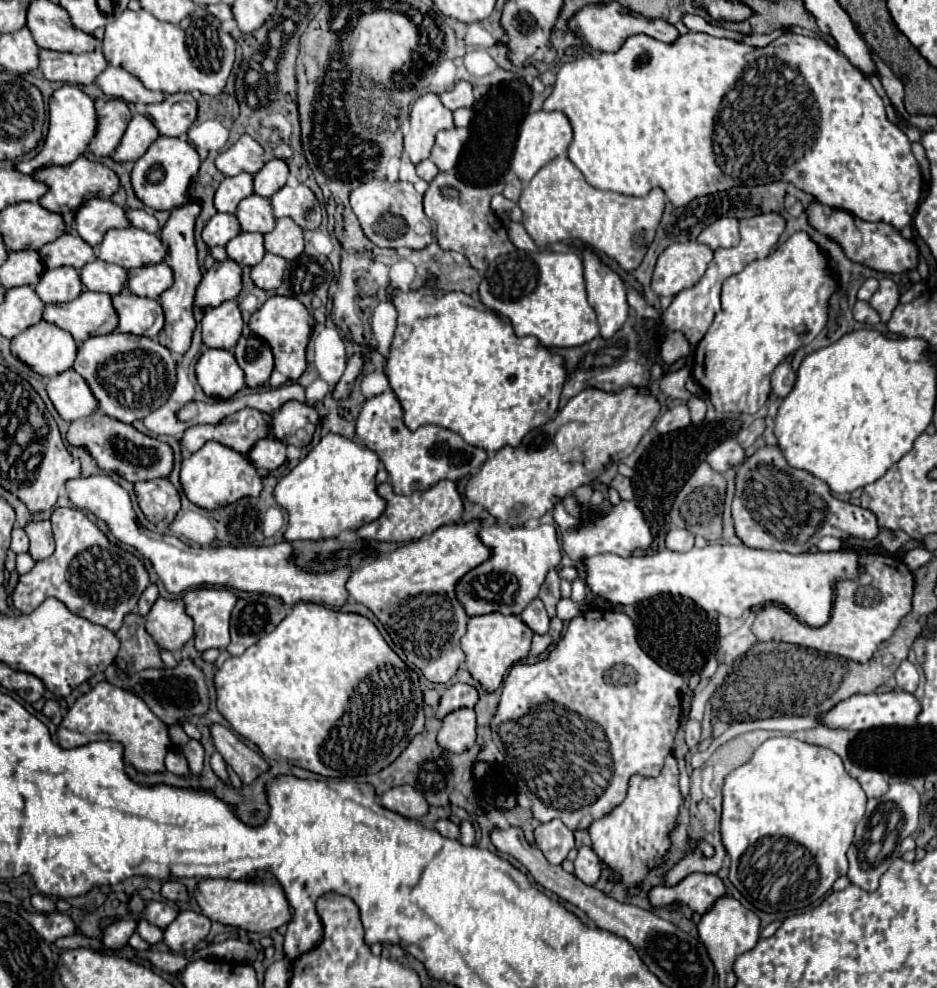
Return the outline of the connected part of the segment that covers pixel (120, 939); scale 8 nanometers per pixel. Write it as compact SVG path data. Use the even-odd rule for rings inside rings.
M120 920L120 922L114 922L110 926L106 926L104 930L104 946L106 948L120 948L128 942L128 938L134 934L136 930L136 922L130 922L130 920Z

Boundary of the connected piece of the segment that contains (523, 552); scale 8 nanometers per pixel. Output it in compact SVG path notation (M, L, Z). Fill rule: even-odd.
M540 524L536 528L490 526L478 530L480 542L490 548L490 558L472 568L456 582L456 598L468 616L484 616L492 612L518 616L536 596L550 568L560 564L560 544L556 528Z

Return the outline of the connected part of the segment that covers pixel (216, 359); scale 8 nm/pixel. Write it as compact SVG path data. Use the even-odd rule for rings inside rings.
M206 350L196 362L196 378L214 400L228 400L244 386L242 368L228 350Z

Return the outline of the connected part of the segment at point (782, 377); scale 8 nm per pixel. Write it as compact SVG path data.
M788 356L782 364L778 364L776 366L776 370L772 372L772 392L776 394L776 396L780 396L780 398L786 398L788 396L788 392L790 392L790 388L794 386L794 370L792 370L792 366L790 366L790 358L792 356Z

